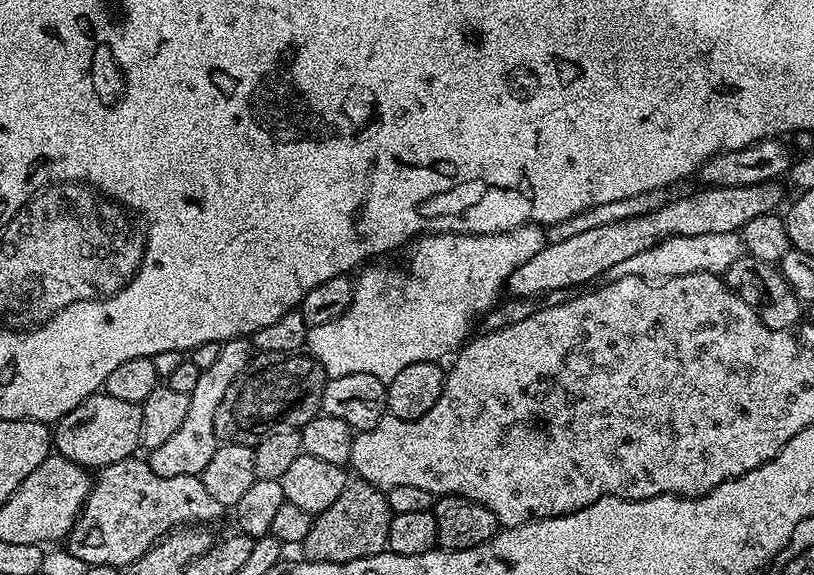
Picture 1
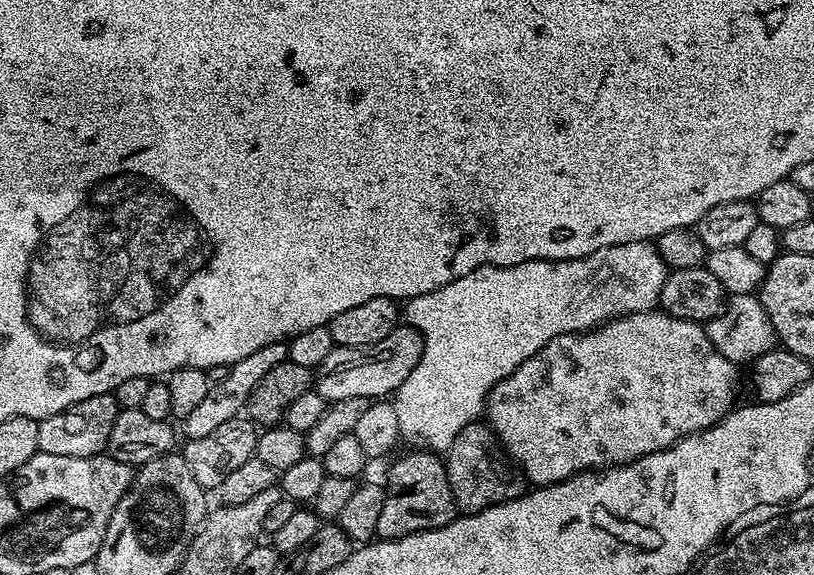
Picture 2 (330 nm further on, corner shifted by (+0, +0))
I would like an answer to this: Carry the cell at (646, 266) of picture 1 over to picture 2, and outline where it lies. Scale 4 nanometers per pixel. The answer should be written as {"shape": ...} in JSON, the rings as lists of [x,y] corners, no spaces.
{"shape":[[[639,240],[638,242],[606,246],[602,250],[594,250],[594,254],[586,254],[582,258],[574,258],[573,260],[531,260],[514,266],[483,264],[478,270],[470,270],[470,274],[462,274],[462,278],[454,278],[454,282],[446,282],[446,286],[438,286],[438,290],[430,290],[430,294],[418,294],[414,298],[410,298],[403,305],[402,320],[407,327],[420,332],[420,337],[424,339],[424,345],[422,346],[422,358],[418,358],[418,366],[414,366],[414,370],[410,370],[410,378],[406,378],[406,382],[402,382],[402,386],[396,389],[394,399],[391,401],[394,406],[394,414],[398,414],[401,437],[417,440],[420,443],[417,445],[437,454],[447,453],[448,448],[454,442],[454,438],[458,438],[462,429],[481,419],[488,403],[488,395],[492,393],[492,387],[498,382],[502,382],[502,378],[514,374],[514,370],[518,370],[518,366],[522,366],[522,362],[526,362],[526,358],[538,354],[538,350],[542,350],[542,346],[546,346],[546,342],[550,342],[562,334],[589,332],[592,328],[598,328],[608,320],[614,320],[618,316],[653,311],[660,303],[662,286],[666,282],[669,271],[668,265],[662,262],[655,243]]]}

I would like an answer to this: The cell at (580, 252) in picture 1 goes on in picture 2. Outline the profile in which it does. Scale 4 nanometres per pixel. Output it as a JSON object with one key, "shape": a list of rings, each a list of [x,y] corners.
{"shape":[[[397,326],[390,334],[386,334],[386,338],[382,338],[382,342],[374,342],[365,348],[337,346],[333,348],[330,358],[326,358],[326,362],[322,362],[315,373],[314,391],[322,394],[322,398],[326,402],[335,402],[346,398],[366,398],[372,402],[377,398],[391,397],[396,389],[402,386],[402,382],[406,382],[406,378],[410,378],[410,370],[414,370],[414,366],[418,366],[418,358],[422,358],[423,345],[424,339],[420,337],[418,330],[407,326]]]}

